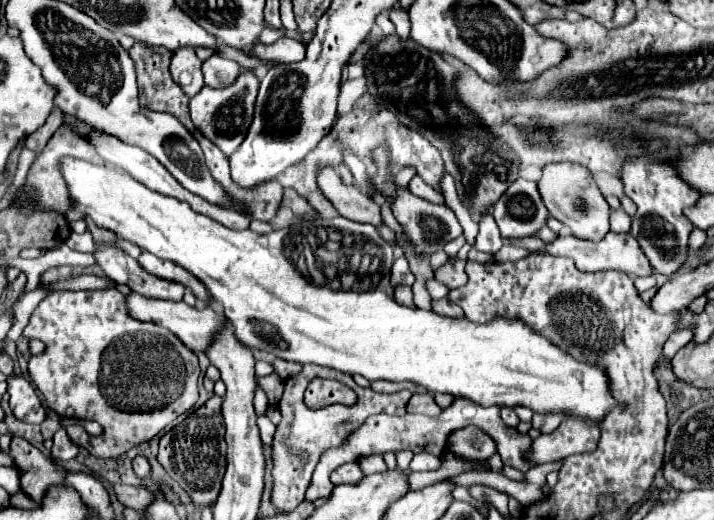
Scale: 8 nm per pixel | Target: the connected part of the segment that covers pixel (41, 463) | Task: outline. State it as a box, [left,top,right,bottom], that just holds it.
[9,436,69,502]

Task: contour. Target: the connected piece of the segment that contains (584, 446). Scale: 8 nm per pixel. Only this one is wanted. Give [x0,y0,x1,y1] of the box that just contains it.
[529,418,601,464]

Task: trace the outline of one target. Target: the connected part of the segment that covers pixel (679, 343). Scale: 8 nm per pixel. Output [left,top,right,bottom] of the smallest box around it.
[663,330,693,360]

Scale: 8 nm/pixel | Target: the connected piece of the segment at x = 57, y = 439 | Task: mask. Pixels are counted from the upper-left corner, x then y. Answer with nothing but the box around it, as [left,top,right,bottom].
[51,428,79,460]

